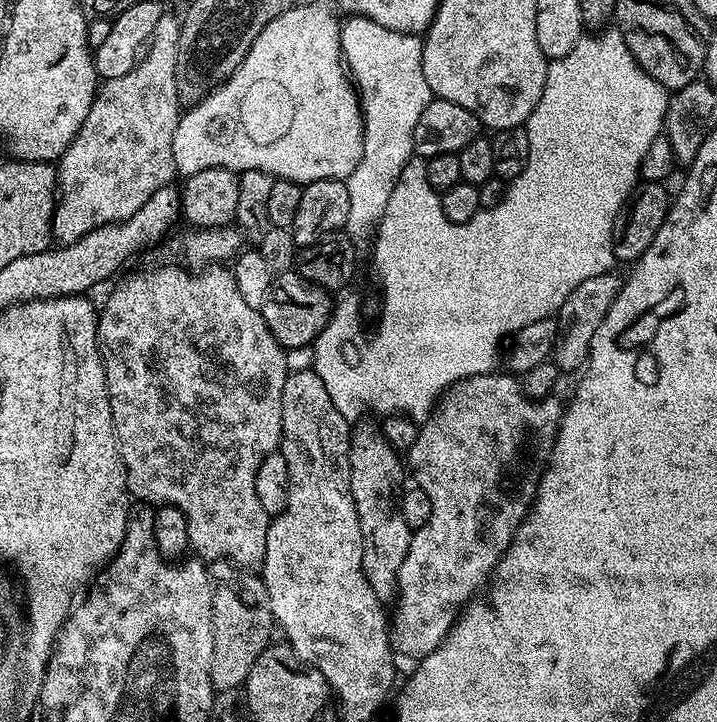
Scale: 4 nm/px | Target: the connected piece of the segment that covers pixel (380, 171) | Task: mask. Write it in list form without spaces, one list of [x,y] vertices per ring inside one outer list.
[[[349,15],[347,20],[342,28],[342,36],[345,41],[356,40],[356,56],[347,57],[346,68],[358,89],[360,115],[364,118],[364,149],[358,166],[354,166],[354,174],[350,174],[346,181],[350,194],[350,210],[344,228],[353,244],[360,246],[363,245],[363,240],[373,239],[374,229],[386,210],[386,202],[390,202],[390,193],[394,191],[394,186],[402,174],[402,166],[406,166],[406,162],[413,159],[414,126],[422,115],[422,110],[426,110],[434,97],[426,82],[426,74],[422,74],[424,42],[419,35],[395,32],[393,28],[382,26],[368,16]]]

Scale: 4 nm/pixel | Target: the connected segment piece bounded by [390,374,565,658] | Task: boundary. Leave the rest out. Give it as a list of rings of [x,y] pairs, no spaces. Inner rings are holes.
[[[496,375],[472,376],[469,380],[461,380],[460,383],[452,385],[437,403],[432,415],[420,424],[418,438],[407,450],[406,464],[410,469],[411,479],[412,476],[416,479],[413,480],[415,487],[423,490],[428,499],[428,521],[413,531],[410,550],[406,550],[406,558],[402,558],[402,566],[398,570],[398,578],[396,579],[397,594],[394,601],[396,620],[394,616],[390,624],[390,643],[399,655],[401,652],[404,656],[416,656],[415,658],[429,656],[448,637],[448,633],[456,624],[457,616],[479,593],[476,591],[480,587],[482,587],[481,589],[485,587],[486,581],[496,570],[496,564],[504,557],[505,550],[512,545],[512,539],[516,536],[518,526],[528,517],[528,509],[531,508],[532,501],[536,499],[536,488],[540,485],[540,473],[545,467],[548,457],[552,455],[552,447],[560,429],[560,420],[564,416],[565,405],[559,404],[556,398],[531,400],[524,393],[521,381],[515,375]]]

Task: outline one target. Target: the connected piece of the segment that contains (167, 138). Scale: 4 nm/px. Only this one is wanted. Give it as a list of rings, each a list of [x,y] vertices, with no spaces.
[[[166,14],[158,20],[151,42],[144,56],[130,75],[103,81],[97,89],[90,114],[78,130],[78,134],[64,151],[56,168],[58,195],[52,215],[52,239],[57,245],[73,244],[86,234],[107,224],[128,220],[158,189],[165,187],[176,172],[172,157],[174,130],[182,115],[180,95],[177,93],[177,58],[180,23],[177,17]]]

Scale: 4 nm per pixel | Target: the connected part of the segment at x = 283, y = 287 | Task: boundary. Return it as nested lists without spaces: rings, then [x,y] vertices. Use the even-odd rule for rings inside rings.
[[[293,270],[279,273],[273,279],[269,286],[269,293],[266,294],[265,302],[259,310],[264,315],[264,321],[270,330],[270,334],[274,334],[274,338],[280,343],[281,348],[304,350],[324,329],[326,322],[332,316],[333,307],[333,297],[325,289],[319,288],[317,284],[311,284],[309,280],[302,279]]]

